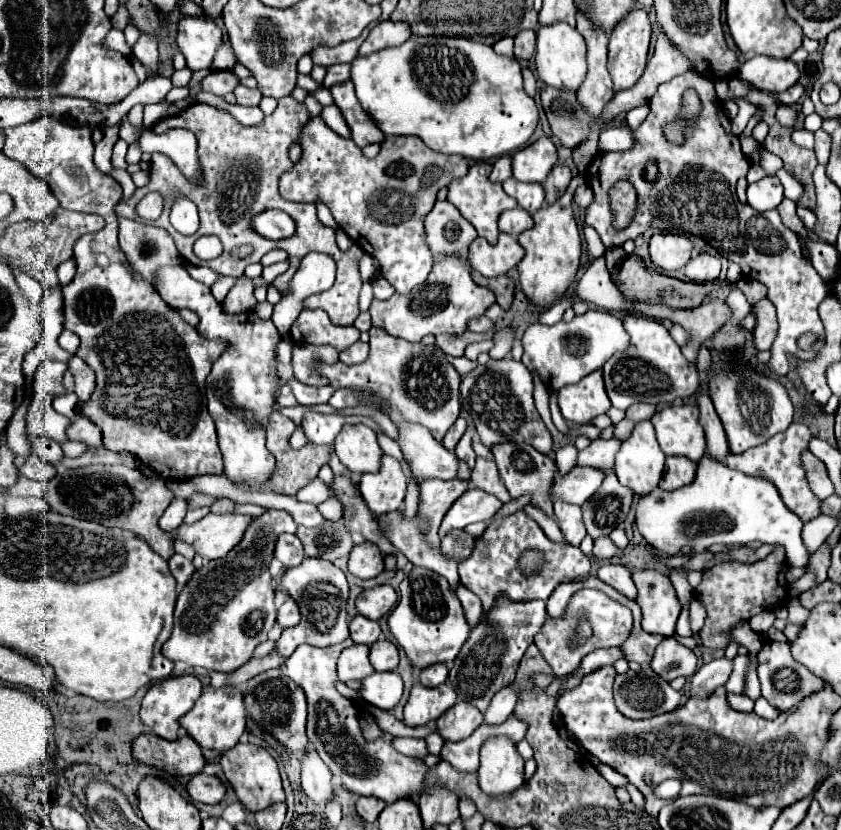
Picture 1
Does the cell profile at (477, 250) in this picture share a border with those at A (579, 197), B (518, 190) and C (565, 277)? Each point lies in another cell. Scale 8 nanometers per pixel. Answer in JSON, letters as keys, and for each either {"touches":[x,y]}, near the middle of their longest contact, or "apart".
{"A":"apart","B":"apart","C":{"touches":[523,250]}}

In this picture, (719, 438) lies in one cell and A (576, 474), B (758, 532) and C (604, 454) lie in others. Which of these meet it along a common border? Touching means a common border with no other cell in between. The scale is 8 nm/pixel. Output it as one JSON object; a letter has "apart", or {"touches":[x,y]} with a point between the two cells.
{"A":"apart","B":{"touches":[714,459]},"C":"apart"}

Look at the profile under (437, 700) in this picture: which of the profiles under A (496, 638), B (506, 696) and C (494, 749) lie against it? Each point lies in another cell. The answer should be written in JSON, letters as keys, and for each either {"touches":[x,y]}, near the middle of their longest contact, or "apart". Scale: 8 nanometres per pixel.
{"A":{"touches":[454,689]},"B":"apart","C":"apart"}

